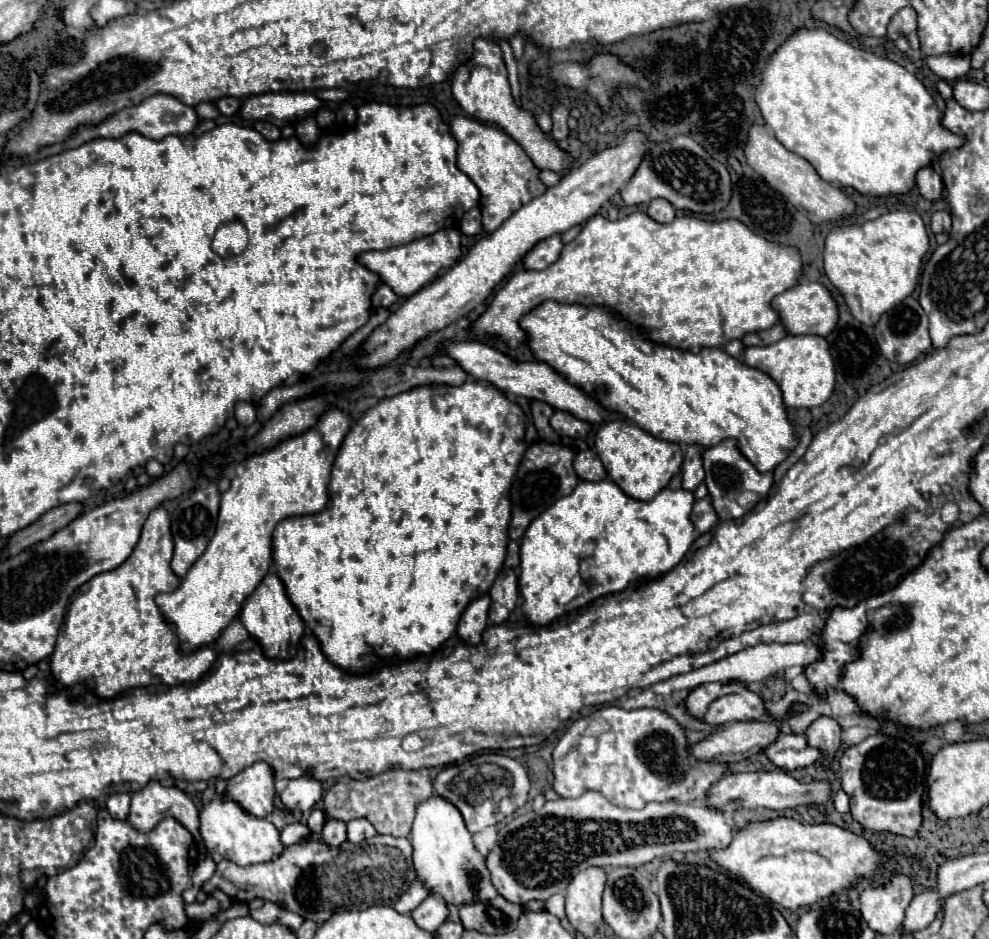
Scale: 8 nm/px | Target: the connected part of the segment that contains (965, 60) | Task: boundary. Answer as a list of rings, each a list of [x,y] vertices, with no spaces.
[[[933,56],[927,58],[929,68],[943,80],[957,80],[967,76],[967,72],[971,70],[969,66],[969,56]]]

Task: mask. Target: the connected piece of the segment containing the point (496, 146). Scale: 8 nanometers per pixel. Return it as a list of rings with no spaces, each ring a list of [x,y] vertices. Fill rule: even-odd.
[[[457,116],[449,122],[451,134],[459,142],[457,150],[457,166],[463,174],[467,174],[481,192],[481,214],[483,214],[483,228],[487,234],[493,234],[509,214],[517,212],[523,204],[531,202],[533,198],[545,194],[547,186],[539,178],[539,170],[525,154],[525,150],[503,130],[493,126],[485,126],[477,120],[469,120]]]

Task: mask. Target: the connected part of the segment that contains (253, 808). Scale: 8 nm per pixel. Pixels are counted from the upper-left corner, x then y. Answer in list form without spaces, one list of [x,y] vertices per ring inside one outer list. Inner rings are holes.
[[[257,762],[227,780],[225,800],[237,802],[247,814],[265,818],[273,810],[275,778],[265,762]]]

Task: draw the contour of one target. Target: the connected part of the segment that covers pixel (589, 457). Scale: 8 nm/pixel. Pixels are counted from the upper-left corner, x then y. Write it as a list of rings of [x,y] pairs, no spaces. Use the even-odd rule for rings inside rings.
[[[593,450],[579,452],[577,458],[573,460],[573,466],[575,466],[575,472],[577,472],[577,476],[579,476],[581,480],[599,482],[601,478],[607,478],[603,464],[601,464],[599,456],[597,456]]]

